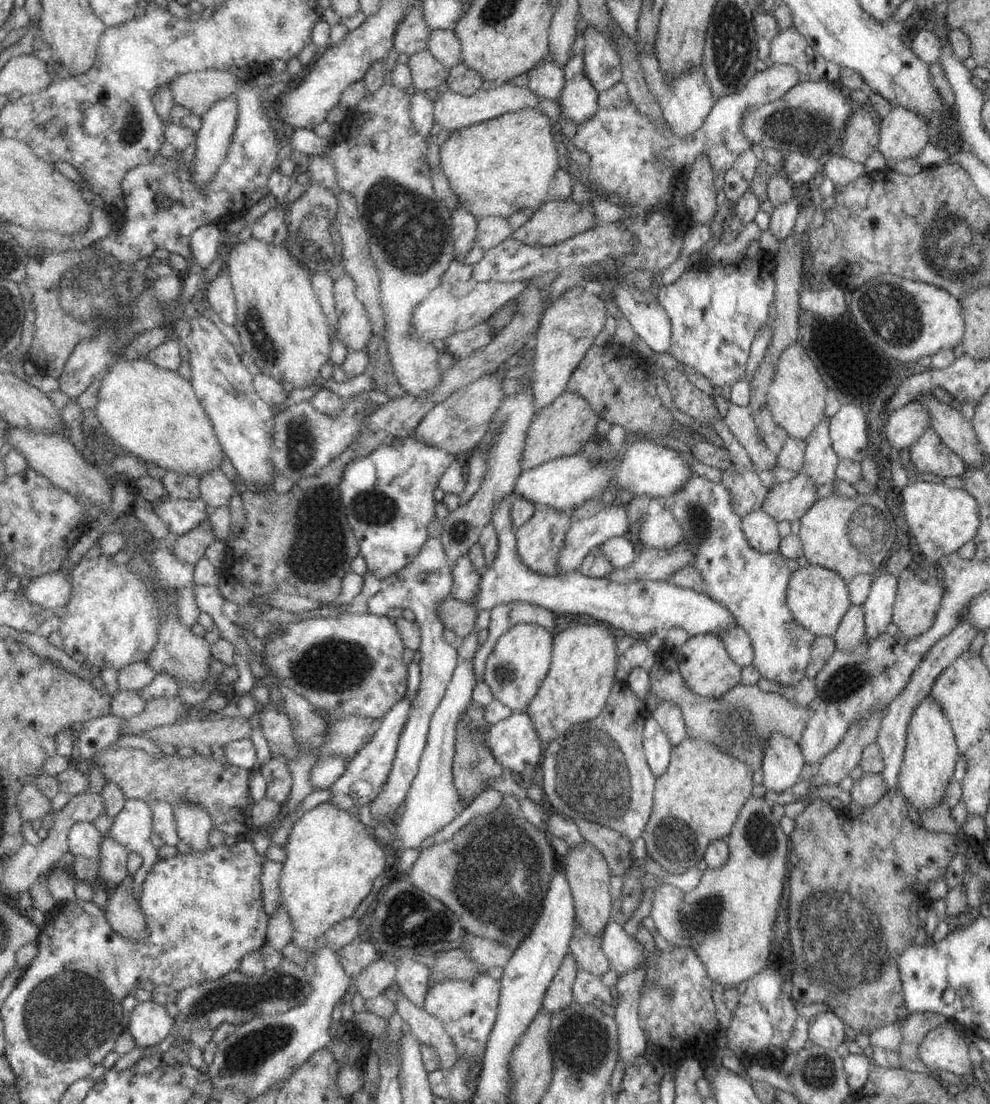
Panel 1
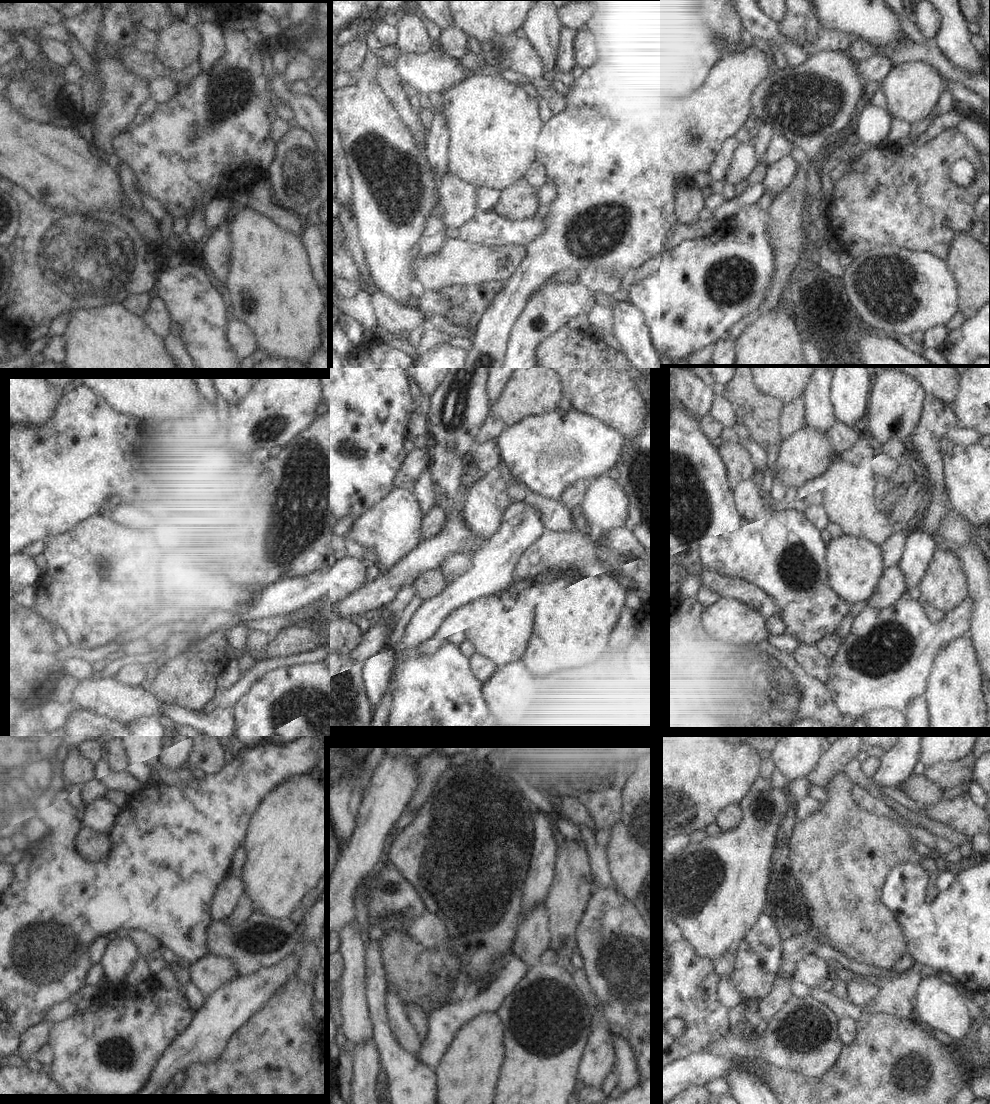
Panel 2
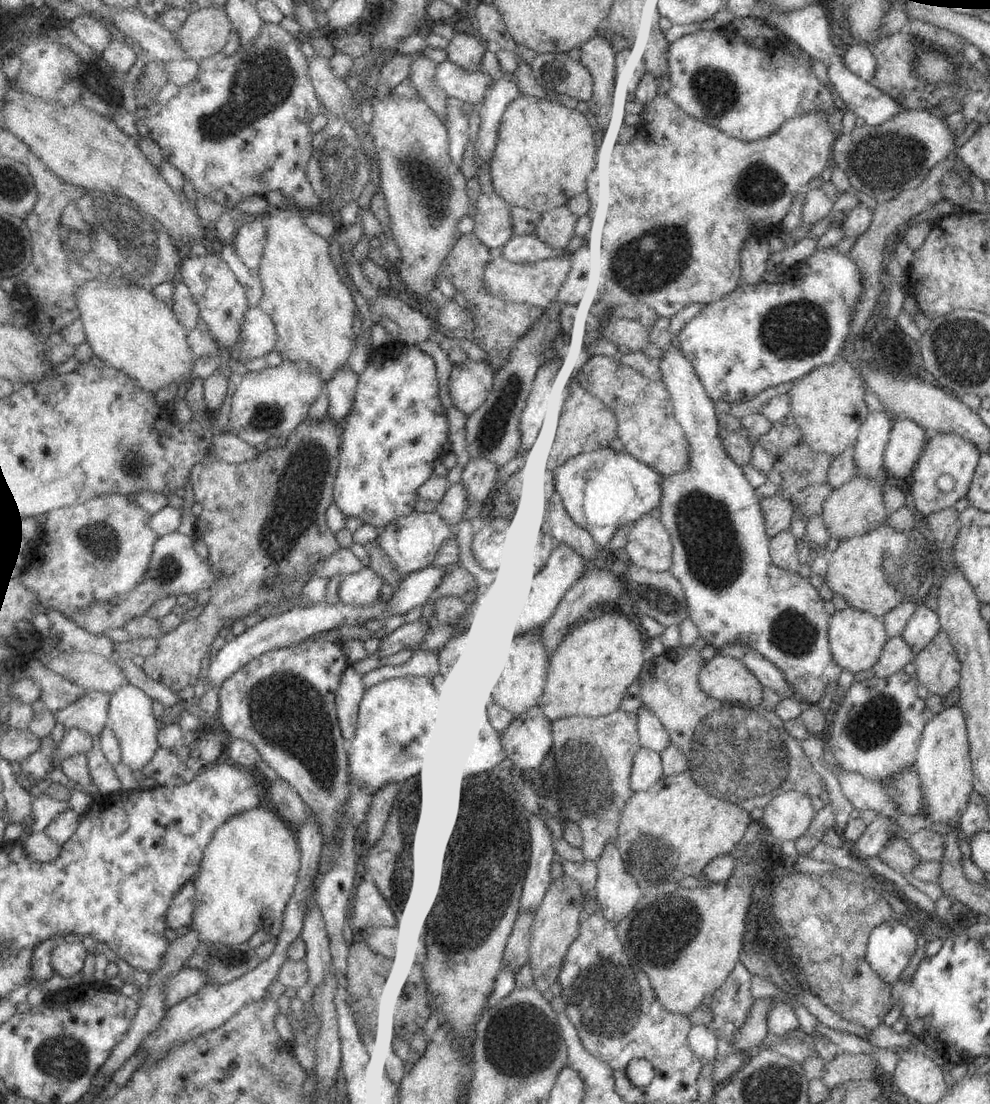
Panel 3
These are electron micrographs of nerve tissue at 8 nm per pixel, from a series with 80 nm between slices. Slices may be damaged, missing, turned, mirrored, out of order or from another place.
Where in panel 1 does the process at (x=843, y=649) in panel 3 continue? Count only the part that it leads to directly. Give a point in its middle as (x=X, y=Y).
(x=818, y=598)

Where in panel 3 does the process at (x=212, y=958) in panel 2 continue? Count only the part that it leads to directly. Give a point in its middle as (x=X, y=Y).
(x=185, y=984)

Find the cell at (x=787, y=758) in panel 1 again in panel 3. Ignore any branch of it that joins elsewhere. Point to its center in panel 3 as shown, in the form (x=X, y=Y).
(x=786, y=817)

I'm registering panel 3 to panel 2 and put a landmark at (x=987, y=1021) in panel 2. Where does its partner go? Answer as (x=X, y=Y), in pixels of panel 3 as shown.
(x=963, y=1094)

